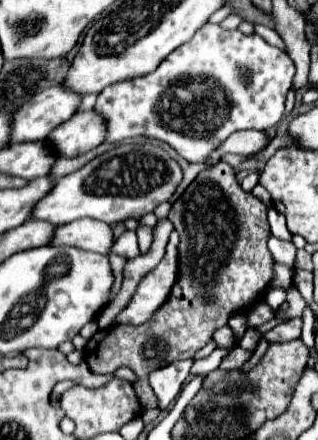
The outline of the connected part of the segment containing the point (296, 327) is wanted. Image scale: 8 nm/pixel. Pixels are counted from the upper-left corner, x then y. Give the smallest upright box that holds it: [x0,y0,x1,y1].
[264,318,302,342]

